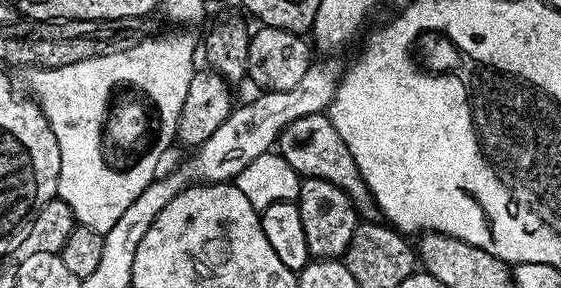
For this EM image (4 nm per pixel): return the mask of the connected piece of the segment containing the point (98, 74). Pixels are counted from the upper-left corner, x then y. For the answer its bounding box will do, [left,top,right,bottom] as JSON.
[25,33,195,235]

